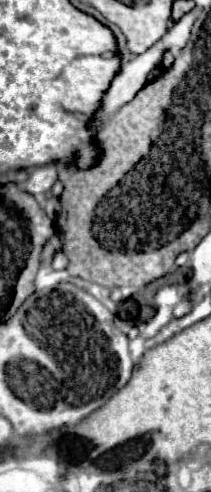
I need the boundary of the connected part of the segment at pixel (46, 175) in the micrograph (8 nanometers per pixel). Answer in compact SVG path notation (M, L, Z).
M47 162L43 166L33 166L27 170L29 178L25 190L29 194L47 194L57 180L57 162Z

